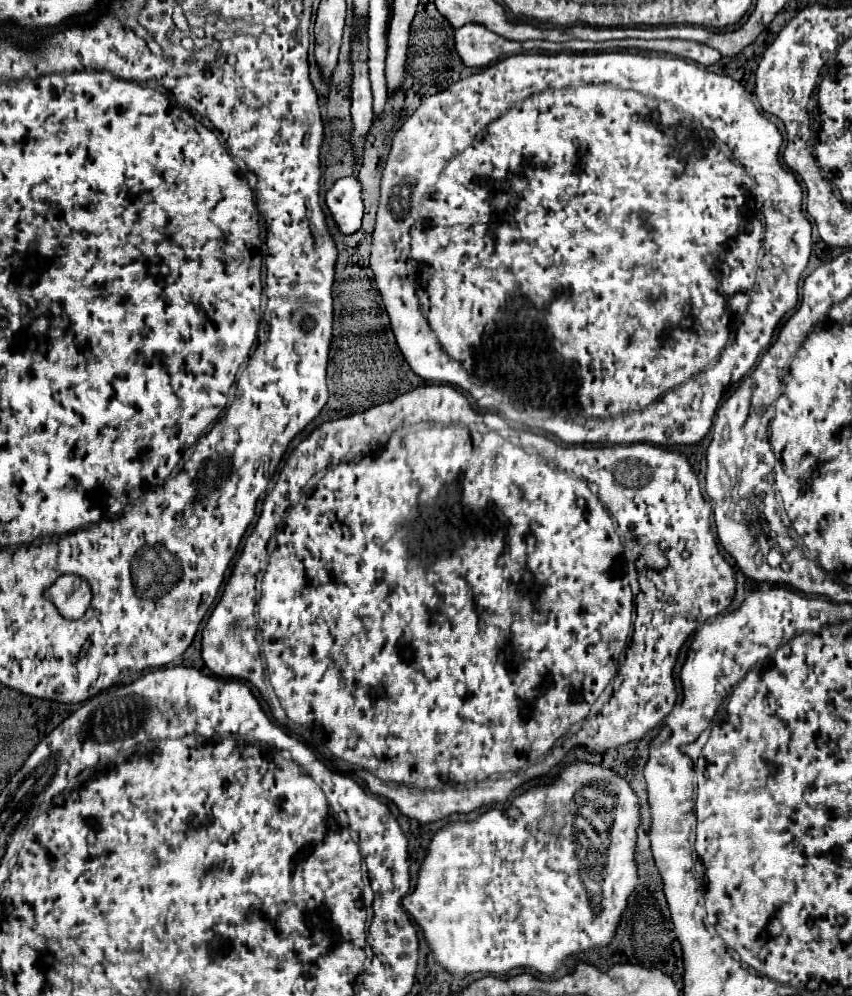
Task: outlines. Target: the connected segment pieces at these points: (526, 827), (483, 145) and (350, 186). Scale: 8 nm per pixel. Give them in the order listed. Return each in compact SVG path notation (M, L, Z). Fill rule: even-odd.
M573 762L551 784L529 788L507 808L491 808L471 822L441 828L427 848L417 888L403 898L403 906L423 928L437 962L451 974L505 974L511 968L535 968L551 976L571 954L613 940L619 914L637 884L633 864L637 824L637 796L627 780L603 766Z
M561 52L561 54L515 54L515 56L509 56L509 58L503 58L503 60L499 60L499 62L495 62L495 64L493 64L493 66L487 66L487 68L485 68L485 70L481 70L481 72L477 72L477 74L471 74L471 76L467 76L467 78L463 78L463 80L459 80L459 82L455 82L455 84L453 84L453 86L449 86L449 88L447 88L447 90L441 90L441 92L437 92L437 94L433 94L433 96L429 96L429 98L427 98L427 100L425 100L425 102L423 102L423 104L421 104L421 106L419 106L419 108L417 108L417 110L415 110L415 114L413 114L413 116L411 116L411 118L407 118L407 120L405 120L405 124L403 124L403 126L401 126L401 128L399 128L399 132L397 132L397 134L395 134L395 138L393 138L393 146L391 146L391 152L389 152L389 156L387 156L387 166L385 166L385 170L383 170L383 178L381 178L381 196L379 196L379 210L377 210L377 218L375 218L375 230L373 230L373 242L371 242L371 258L369 258L369 266L371 266L371 270L373 270L373 274L375 274L375 282L377 282L377 290L379 290L379 292L381 292L381 298L383 298L383 306L385 306L385 312L387 312L387 316L389 316L389 322L391 322L391 328L393 328L393 336L395 336L395 342L397 342L397 346L399 346L399 350L401 350L401 354L403 354L403 358L405 358L405 360L407 360L407 364L409 364L409 368L411 368L411 370L413 370L413 372L415 372L415 374L417 374L417 376L421 376L421 378L423 378L423 380L431 380L431 382L441 382L441 384L453 384L453 386L459 386L459 388L461 388L461 390L465 390L465 392L469 392L469 394L471 394L471 396L473 396L473 398L475 398L475 400L477 400L477 404L479 404L479 407L480 407L480 408L482 408L482 409L487 409L487 410L485 410L485 411L477 411L477 412L493 412L493 413L497 413L497 410L499 410L499 413L497 413L497 414L498 414L498 415L500 415L500 416L501 416L501 417L502 417L502 418L503 418L503 419L504 419L504 420L505 420L505 421L506 421L506 422L507 422L507 425L508 425L508 426L507 426L507 430L503 430L503 432L499 432L499 434L501 434L501 436L505 436L505 438L511 438L511 440L513 440L513 442L515 442L515 440L517 440L517 432L531 432L531 434L535 434L535 436L541 436L541 435L544 435L544 434L539 434L539 435L538 435L538 433L535 433L535 432L532 432L532 431L528 431L528 430L523 430L523 429L529 429L529 428L539 428L539 430L543 430L543 432L547 432L547 434L553 434L553 436L557 436L557 438L561 438L561 440L563 440L563 442L565 442L565 444L635 444L635 442L649 442L649 444L657 444L657 446L665 446L665 444L667 444L667 446L675 446L675 444L697 444L697 442L699 442L699 440L703 440L703 438L705 438L705 436L707 436L707 432L709 432L709 428L711 428L711 424L713 424L713 416L715 416L715 412L717 412L717 408L719 408L719 402L721 402L721 400L723 400L723 396L725 396L725 394L727 394L727 392L729 392L729 388L731 388L731 386L733 386L733 384L735 384L735 382L739 382L739 380L741 380L741 378L743 378L743 374L747 374L747 372L749 372L749 370L751 370L751 368L753 368L753 366L755 366L755 360L757 360L757 356L759 356L759 354L761 354L761 352L763 352L763 350L767 350L767 346L769 346L769 342L771 342L771 338L773 338L773 332L775 332L775 328L777 328L777 324L779 324L779 322L781 322L781 318L783 318L783 316L785 316L785 314L787 314L787 312L789 312L789 310L793 310L793 308L795 308L795 306L797 306L797 286L799 286L799 278L801 278L801 274L803 274L803 270L805 270L805 266L807 266L807 262L809 262L809 256L811 256L811 224L809 224L809 220L807 220L807 218L805 218L805 214L803 214L803 190L801 190L801 186L799 186L799 182L797 182L797 178L795 178L795 174L793 174L793 172L789 172L789 170L787 170L787 168L783 168L783 166L781 166L781 162L779 162L779 150L781 150L781 144L783 144L783 138L781 138L781 134L779 134L779 130L777 130L777 126L775 126L775 124L773 124L773 122L769 122L769 120L767 120L767 118L765 118L765 116L763 116L763 114L761 114L761 112L759 112L759 110L757 110L757 108L755 108L755 104L753 104L753 102L751 102L751 98L749 98L749 92L747 92L747 90L745 90L745 88L743 88L743 86L741 86L741 84L739 84L739 82L737 82L737 80L733 80L733 78L729 78L729 76L721 76L721 74L715 74L715 72L709 72L709 70L705 70L705 68L699 68L699 66L697 66L697 64L691 64L691 62L685 62L685 60L681 60L681 58L665 58L665 56L643 56L643 54L629 54L629 52L597 52L597 54L573 54L573 52ZM707 128L711 128L711 130L713 130L713 132L715 132L715 136L717 136L717 138L719 138L719 140L721 140L721 142L725 142L725 144L727 144L727 146L729 146L729 148L731 148L731 152L733 152L733 158L731 158L731 156L729 156L729 152L727 152L727 148L725 148L725 146L723 146L723 144L721 144L721 142L719 142L719 140L717 140L717 138L715 138L715 136L713 136L713 132L709 132L709 130L707 130ZM679 130L681 130L681 152L675 152L675 154L673 154L673 146L671 146L671 142L669 142L669 140L673 140L673 132L675 132L675 134L679 134ZM613 182L615 182L615 184L619 184L619 190L621 190L621 192L613 192ZM387 184L403 184L403 186L399 186L399 190L397 190L397 196L395 196L395 198L393 198L393 196L389 196L389 192L387 192L387 188L385 188L385 186L387 186ZM417 216L419 216L419 220L421 220L421 226L423 226L423 232L417 232L417 228L419 228L419 226L417 226L417 224L415 224L415 220L417 220ZM413 224L415 224L415 240L413 240L413 260L415 260L415 262L417 262L417 292L415 292L415 288L413 288L413 280L409 280L409 270L407 270L407 262L409 262L409 240L411 240L411 226L413 226Z
M355 176L337 180L333 188L325 194L325 204L343 234L355 234L361 228L361 184Z

